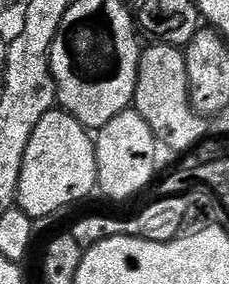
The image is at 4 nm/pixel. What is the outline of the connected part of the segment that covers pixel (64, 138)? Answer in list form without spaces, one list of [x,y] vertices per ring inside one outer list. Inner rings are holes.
[[[55,107],[43,115],[43,119],[39,119],[39,127],[31,131],[27,151],[23,155],[23,167],[19,171],[16,204],[29,217],[40,219],[83,200],[97,188],[97,146],[90,130],[70,113]]]

